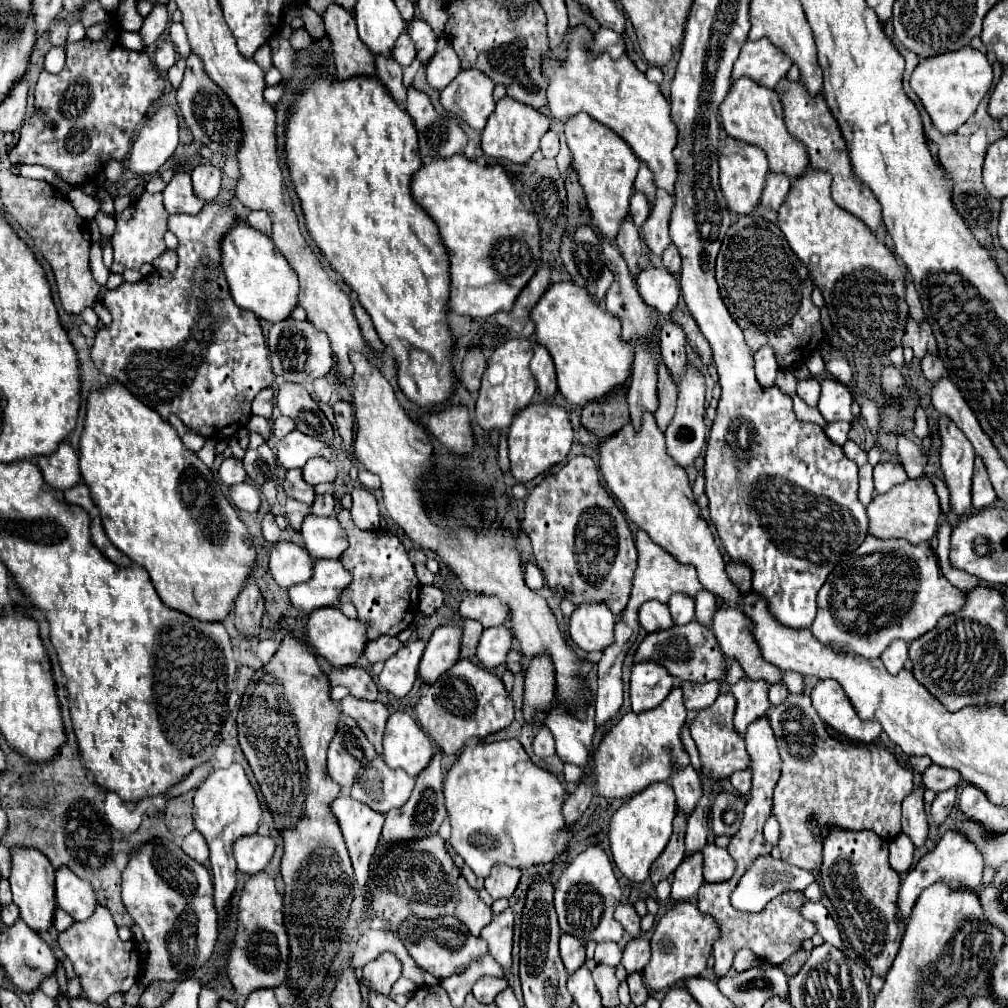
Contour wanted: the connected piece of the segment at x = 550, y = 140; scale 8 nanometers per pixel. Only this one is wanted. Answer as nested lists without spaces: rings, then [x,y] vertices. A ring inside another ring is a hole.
[[[548,130],[540,140],[540,150],[544,152],[544,158],[556,158],[556,154],[558,154],[558,134]]]

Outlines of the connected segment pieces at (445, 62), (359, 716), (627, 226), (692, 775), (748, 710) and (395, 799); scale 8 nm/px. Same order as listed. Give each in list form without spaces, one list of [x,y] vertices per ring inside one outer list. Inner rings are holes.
[[[440,38],[434,58],[426,64],[426,76],[428,76],[430,86],[436,90],[446,88],[460,70],[462,68],[460,68],[458,54],[454,52],[454,48],[450,48],[446,38]]]
[[[346,696],[344,700],[340,700],[340,710],[342,714],[358,722],[358,728],[370,740],[376,754],[382,756],[382,736],[390,716],[388,708],[382,702],[368,702],[368,700],[358,700],[354,696]]]
[[[630,218],[622,222],[620,234],[618,234],[618,238],[616,238],[616,246],[618,246],[618,250],[622,252],[622,258],[624,258],[626,264],[628,264],[628,270],[630,270],[632,280],[636,282],[638,272],[640,272],[640,270],[638,270],[638,258],[640,258],[640,254],[642,254],[642,238],[640,238],[640,234],[638,234],[638,230],[636,230],[636,226],[632,224]]]
[[[692,764],[676,770],[668,784],[672,786],[672,790],[676,792],[676,802],[678,802],[678,810],[682,812],[692,812],[696,802],[702,796],[702,782],[700,782],[700,774],[692,768]]]
[[[740,680],[738,684],[730,686],[730,692],[736,698],[736,714],[734,714],[734,730],[744,736],[746,728],[762,718],[768,708],[770,708],[770,700],[768,700],[768,684],[758,680]]]
[[[382,758],[374,760],[358,774],[350,796],[368,804],[372,810],[386,814],[392,808],[400,808],[410,798],[414,778],[400,768],[388,768]]]

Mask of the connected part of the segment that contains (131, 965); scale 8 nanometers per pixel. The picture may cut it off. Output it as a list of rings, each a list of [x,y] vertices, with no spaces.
[[[96,906],[94,914],[84,922],[74,922],[66,932],[58,938],[60,948],[70,958],[76,976],[84,992],[90,996],[94,1004],[106,1004],[106,998],[116,992],[126,992],[134,982],[138,982],[140,974],[140,952],[132,940],[122,942],[116,932],[116,924],[110,916],[108,908]]]

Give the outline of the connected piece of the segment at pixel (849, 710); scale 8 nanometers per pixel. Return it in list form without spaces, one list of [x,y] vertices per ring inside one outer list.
[[[820,680],[814,690],[812,690],[812,704],[816,708],[816,712],[820,714],[820,718],[834,728],[836,732],[858,740],[858,742],[874,742],[882,728],[878,726],[878,722],[872,720],[862,720],[854,706],[850,704],[848,696],[842,692],[842,688],[838,686],[838,682],[834,680]]]

